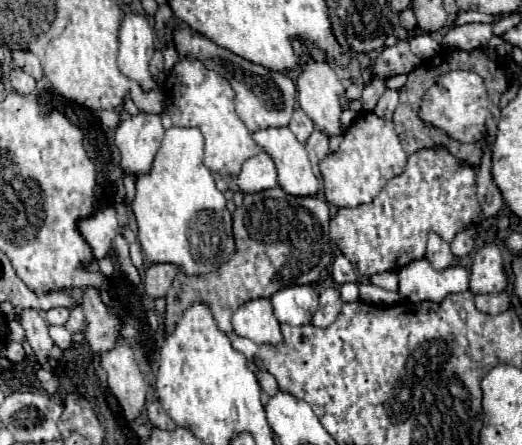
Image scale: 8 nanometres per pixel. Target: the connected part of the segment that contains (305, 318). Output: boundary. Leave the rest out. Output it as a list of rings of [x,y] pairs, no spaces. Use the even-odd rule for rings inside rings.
[[[292,285],[274,293],[270,301],[280,323],[306,325],[318,307],[318,293],[310,285]]]

